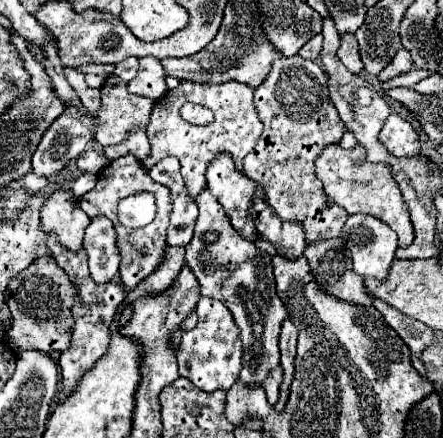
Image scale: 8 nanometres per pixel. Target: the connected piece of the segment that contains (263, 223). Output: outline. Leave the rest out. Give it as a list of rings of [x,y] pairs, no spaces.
[[[261,186],[255,190],[255,204],[253,204],[251,216],[253,216],[253,222],[257,226],[257,234],[263,240],[271,242],[283,258],[303,256],[303,250],[307,246],[303,228],[299,224],[283,222],[273,212],[271,206],[265,202],[265,190]]]

